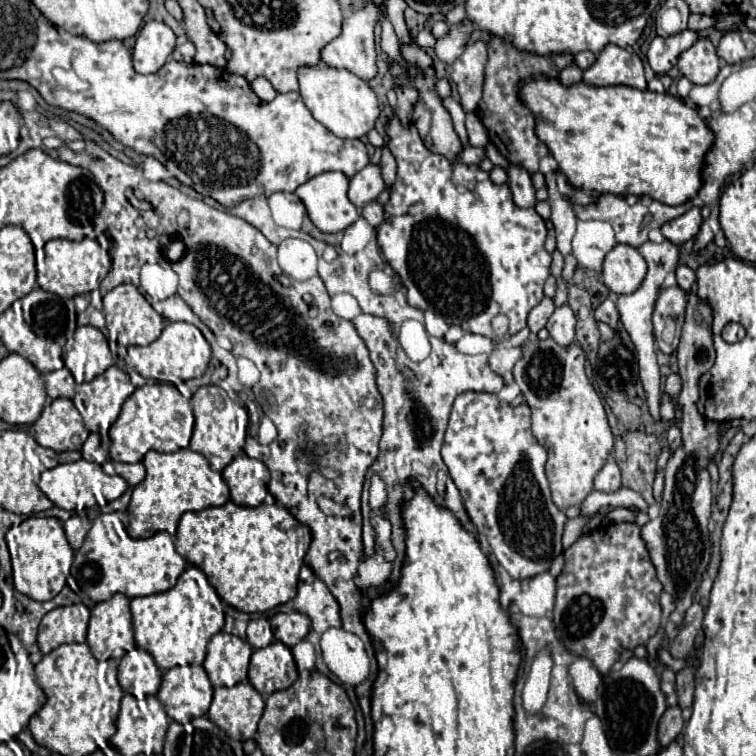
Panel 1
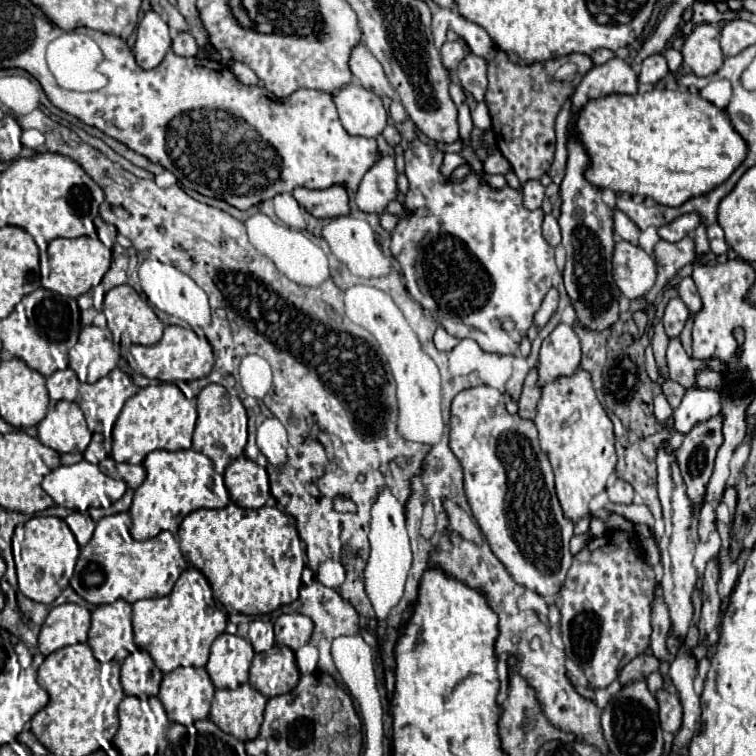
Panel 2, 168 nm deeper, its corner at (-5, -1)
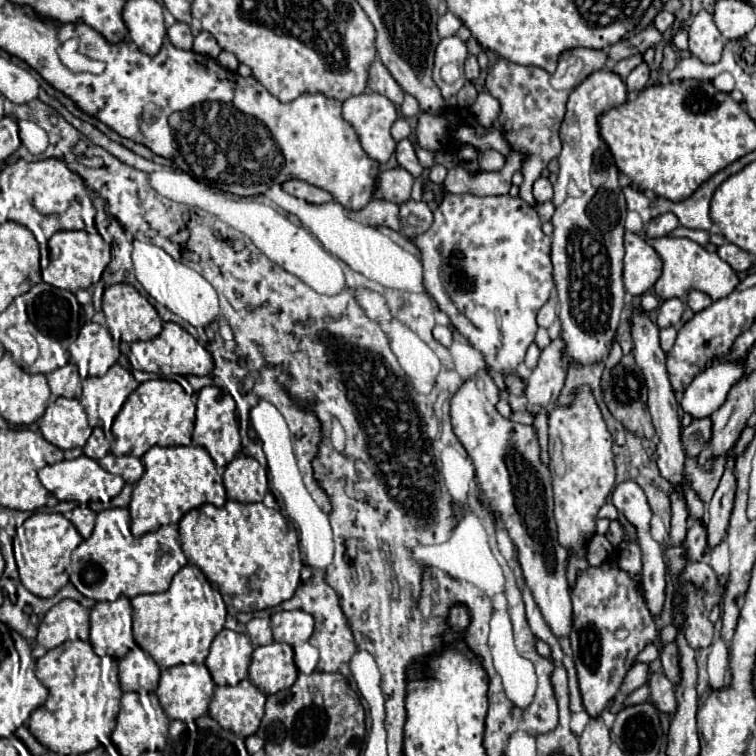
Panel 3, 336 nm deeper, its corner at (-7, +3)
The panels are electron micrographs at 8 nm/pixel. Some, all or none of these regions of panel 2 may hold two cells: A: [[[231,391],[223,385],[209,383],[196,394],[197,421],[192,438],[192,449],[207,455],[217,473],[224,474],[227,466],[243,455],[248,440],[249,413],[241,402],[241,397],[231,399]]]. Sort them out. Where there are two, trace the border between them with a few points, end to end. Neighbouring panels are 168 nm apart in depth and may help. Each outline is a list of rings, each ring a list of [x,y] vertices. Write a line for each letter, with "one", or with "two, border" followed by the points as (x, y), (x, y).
A: one

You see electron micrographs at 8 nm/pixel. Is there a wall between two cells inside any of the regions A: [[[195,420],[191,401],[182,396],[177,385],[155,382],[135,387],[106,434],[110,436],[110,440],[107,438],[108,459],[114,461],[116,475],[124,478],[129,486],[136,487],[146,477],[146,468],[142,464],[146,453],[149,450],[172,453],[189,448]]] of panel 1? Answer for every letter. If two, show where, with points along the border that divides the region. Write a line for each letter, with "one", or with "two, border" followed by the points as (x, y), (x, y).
A: two, border (141, 461), (134, 463), (114, 462)

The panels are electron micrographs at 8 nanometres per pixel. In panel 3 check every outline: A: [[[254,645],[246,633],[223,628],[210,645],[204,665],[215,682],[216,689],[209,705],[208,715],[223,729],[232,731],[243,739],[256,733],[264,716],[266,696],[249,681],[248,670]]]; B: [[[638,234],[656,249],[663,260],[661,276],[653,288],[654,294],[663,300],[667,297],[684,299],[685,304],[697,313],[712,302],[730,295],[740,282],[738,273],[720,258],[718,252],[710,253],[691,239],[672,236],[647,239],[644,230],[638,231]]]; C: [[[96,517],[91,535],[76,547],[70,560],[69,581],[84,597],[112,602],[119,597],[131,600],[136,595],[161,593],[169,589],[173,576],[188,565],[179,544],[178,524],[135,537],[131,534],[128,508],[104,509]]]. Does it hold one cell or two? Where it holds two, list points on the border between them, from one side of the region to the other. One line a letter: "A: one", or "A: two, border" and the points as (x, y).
A: two, border (247, 678), (236, 684), (218, 684), (216, 686)
B: two, border (684, 299), (685, 295), (694, 289), (701, 290), (712, 301)
C: one

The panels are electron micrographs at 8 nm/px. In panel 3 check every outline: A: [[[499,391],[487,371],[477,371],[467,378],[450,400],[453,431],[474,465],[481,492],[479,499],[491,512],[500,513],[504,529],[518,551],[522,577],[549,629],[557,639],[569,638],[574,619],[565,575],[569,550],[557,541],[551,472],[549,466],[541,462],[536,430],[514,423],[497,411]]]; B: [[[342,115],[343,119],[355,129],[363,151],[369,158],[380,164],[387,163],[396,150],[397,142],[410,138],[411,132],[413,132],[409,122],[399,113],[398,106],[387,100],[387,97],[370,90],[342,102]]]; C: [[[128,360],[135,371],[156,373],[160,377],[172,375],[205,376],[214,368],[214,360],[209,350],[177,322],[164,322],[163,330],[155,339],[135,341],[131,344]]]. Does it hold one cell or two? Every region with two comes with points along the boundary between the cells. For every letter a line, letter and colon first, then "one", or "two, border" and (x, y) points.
A: one
B: two, border (400, 114), (390, 126), (390, 134), (396, 143)
C: one

